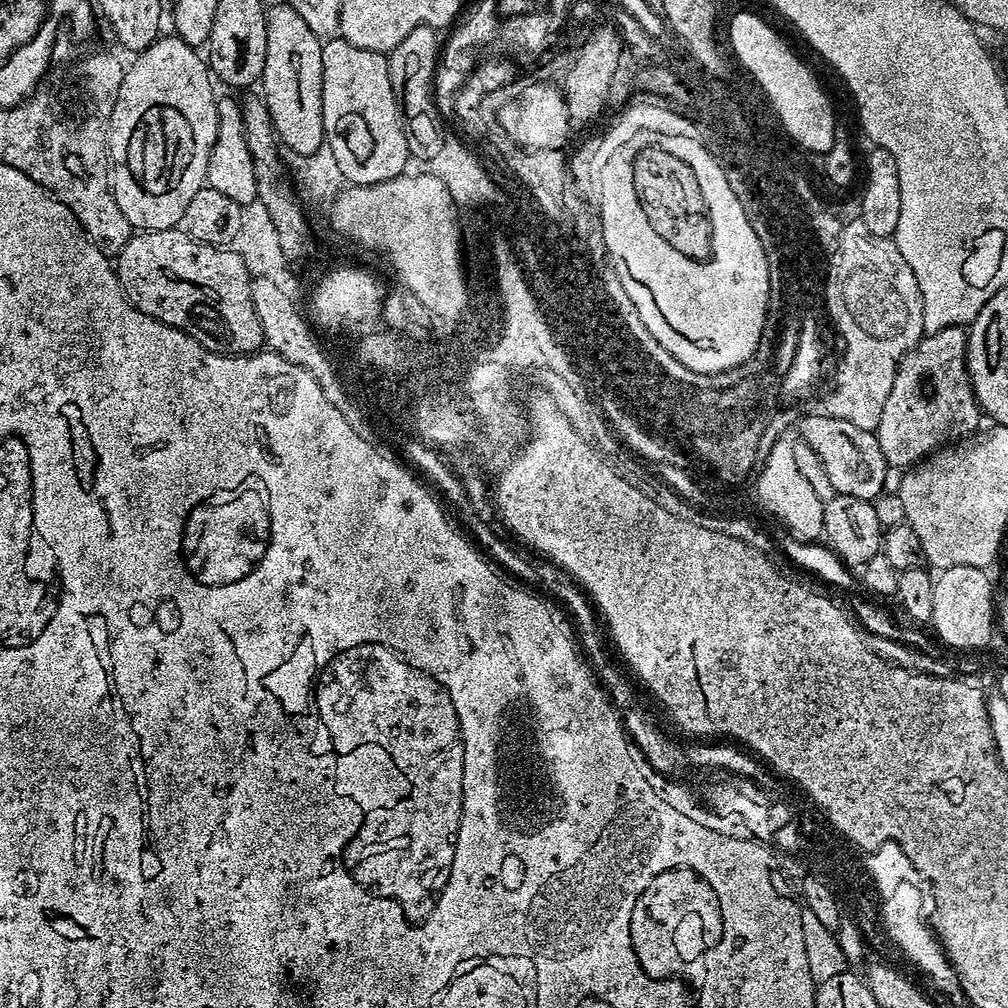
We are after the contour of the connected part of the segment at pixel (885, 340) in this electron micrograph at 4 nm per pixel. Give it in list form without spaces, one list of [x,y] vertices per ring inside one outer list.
[[[859,218],[843,225],[831,262],[828,301],[847,345],[847,359],[840,368],[839,387],[828,400],[828,411],[832,412],[830,418],[842,418],[858,430],[875,432],[900,361],[925,335],[922,290],[918,290],[918,278],[906,266],[895,239],[872,236]]]

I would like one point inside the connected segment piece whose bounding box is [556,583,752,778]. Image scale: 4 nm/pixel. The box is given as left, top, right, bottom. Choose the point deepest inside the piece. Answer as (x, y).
(666, 756)

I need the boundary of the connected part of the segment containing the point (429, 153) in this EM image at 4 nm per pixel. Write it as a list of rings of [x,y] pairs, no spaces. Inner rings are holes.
[[[423,24],[410,30],[410,34],[406,34],[406,38],[402,38],[402,42],[398,42],[398,46],[394,46],[391,52],[387,53],[390,82],[400,105],[408,134],[408,155],[413,161],[436,162],[446,135],[445,121],[436,108],[433,96],[433,80],[442,51],[442,40],[436,36],[439,36],[437,29]]]

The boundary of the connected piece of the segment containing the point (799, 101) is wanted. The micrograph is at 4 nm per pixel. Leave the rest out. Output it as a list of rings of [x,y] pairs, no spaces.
[[[748,10],[745,16],[735,20],[733,35],[743,62],[763,80],[792,135],[809,146],[810,154],[829,152],[838,139],[836,112],[815,74],[792,53],[791,46],[762,17],[756,16],[755,11]]]

